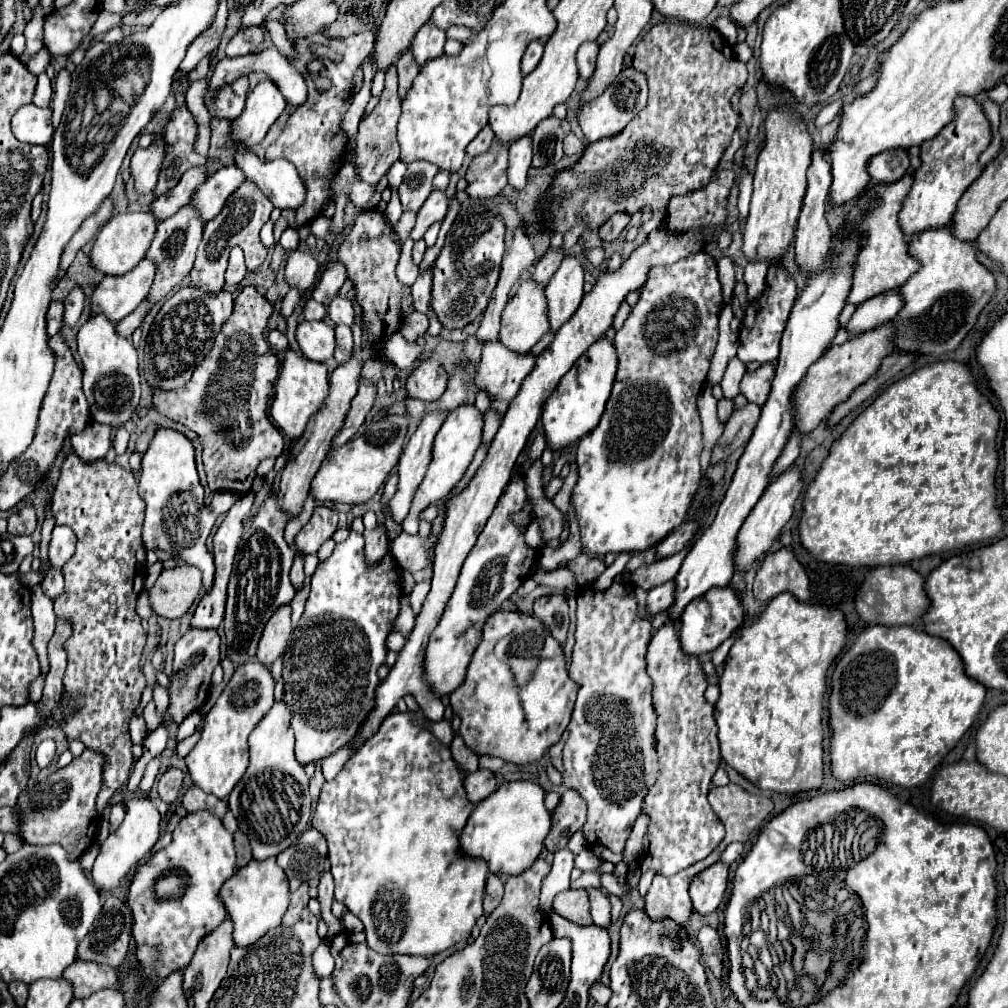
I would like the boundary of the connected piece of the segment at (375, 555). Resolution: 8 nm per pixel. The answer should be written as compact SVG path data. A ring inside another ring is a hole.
M379 525L373 533L365 531L363 537L365 537L365 561L369 567L375 567L375 563L387 555L387 535Z

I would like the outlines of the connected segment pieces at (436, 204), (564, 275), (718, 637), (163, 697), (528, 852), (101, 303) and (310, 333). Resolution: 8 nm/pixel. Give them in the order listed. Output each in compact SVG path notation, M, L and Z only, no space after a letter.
M433 191L433 193L427 197L425 205L421 207L421 211L417 213L417 223L415 223L413 231L411 231L411 239L413 239L413 241L423 239L425 231L427 231L433 223L443 221L445 213L447 213L447 197L445 197L445 193Z
M565 257L561 267L555 271L553 279L545 287L547 299L547 317L549 331L555 333L563 323L571 319L571 315L579 309L583 299L583 267L581 259Z
M731 587L725 589L711 589L705 595L693 599L683 615L681 615L681 627L679 627L679 639L681 647L687 655L703 655L715 651L725 639L729 639L739 627L743 625L743 607L737 599L735 591Z
M158 683L154 684L153 700L156 704L157 713L163 717L169 704L168 689L159 686Z
M533 781L503 783L493 795L483 799L459 837L459 847L469 857L481 857L493 875L521 875L543 851L543 839L551 829L551 813L543 805L545 791Z
M143 259L131 271L117 277L103 277L91 295L91 315L103 313L111 323L119 323L133 313L151 289L155 263Z
M303 321L297 327L297 343L301 353L311 359L325 363L333 359L333 349L335 349L335 333L333 327L325 321Z

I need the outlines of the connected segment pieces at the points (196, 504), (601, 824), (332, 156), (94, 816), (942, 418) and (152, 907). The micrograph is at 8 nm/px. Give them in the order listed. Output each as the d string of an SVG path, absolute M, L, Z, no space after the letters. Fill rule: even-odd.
M159 429L155 433L141 461L139 495L147 503L143 525L145 549L161 549L165 553L177 555L189 565L195 565L203 571L203 587L209 591L215 567L213 555L207 551L205 541L213 529L215 513L211 513L203 503L203 487L195 469L193 443L185 435L173 429Z
M613 585L603 593L583 591L587 597L577 599L577 631L569 677L579 685L571 723L561 741L548 750L555 769L563 775L563 785L575 789L587 803L587 819L583 835L589 849L601 859L617 865L621 861L625 841L641 813L647 789L657 779L655 753L655 709L651 699L651 679L645 671L645 651L651 639L651 621L637 617L637 601L621 597L621 585Z
M365 31L359 35L351 35L345 39L329 39L323 33L315 33L311 35L311 39L301 39L295 49L299 53L297 59L291 59L291 63L303 73L307 87L309 87L309 95L307 101L299 107L293 109L293 113L289 115L279 139L267 147L265 159L273 161L273 159L287 159L291 161L297 171L299 177L303 179L305 187L307 187L307 201L297 209L297 221L299 225L305 225L305 221L313 219L321 209L327 207L327 199L329 199L329 177L339 169L341 163L341 153L345 151L347 135L341 131L341 117L347 111L347 107L351 105L351 79L355 69L363 63L363 59L369 55L373 47L373 33ZM313 45L325 45L335 49L337 53L343 55L341 61L331 61L327 57L321 57L313 51ZM309 65L317 65L319 71L313 75Z
M85 749L81 757L73 759L67 767L51 773L47 779L25 787L19 795L15 811L19 815L17 835L29 845L61 845L69 859L79 859L87 847L95 843L95 831L99 823L99 813L95 809L97 793L101 791L103 779L103 757L95 751Z
M939 361L931 363L905 379L889 385L849 427L847 431L833 441L831 451L827 459L823 461L819 473L811 481L811 485L805 491L803 499L803 515L799 523L799 537L803 547L817 559L825 563L839 563L839 565L863 565L863 567L877 567L877 565L897 565L897 563L909 563L913 559L921 559L933 553L943 553L951 549L961 549L971 543L981 543L991 537L995 537L1001 527L1003 519L999 509L995 507L995 471L997 471L997 449L995 449L995 437L999 429L999 413L993 409L993 405L977 391L971 371L957 361Z
M207 811L189 813L187 817L183 817L179 821L179 825L173 829L171 835L173 835L173 841L165 849L161 849L147 863L137 867L137 873L133 877L133 883L131 883L129 895L127 895L127 905L129 905L131 913L133 913L133 931L131 931L131 935L133 935L135 943L137 943L137 959L141 963L141 967L145 969L145 973L149 975L151 983L155 983L155 985L163 983L165 975L171 975L175 971L185 969L193 959L197 943L201 943L201 939L205 935L215 931L227 919L227 909L219 901L219 889L223 887L223 883L235 871L233 835L223 827L223 823L215 815L209 815ZM161 877L163 879L173 877L177 881L177 887L175 887L177 893L173 897L159 899L155 895L155 883Z

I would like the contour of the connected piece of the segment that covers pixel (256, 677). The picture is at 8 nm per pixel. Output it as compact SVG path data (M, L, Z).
M251 661L237 667L237 673L227 683L225 691L221 693L213 709L207 713L197 745L185 757L191 779L199 789L219 799L225 799L229 797L233 787L239 783L239 779L245 775L247 737L255 729L255 723L259 723L259 719L263 719L263 715L271 709L273 687L275 685L273 685L271 671L259 661Z

